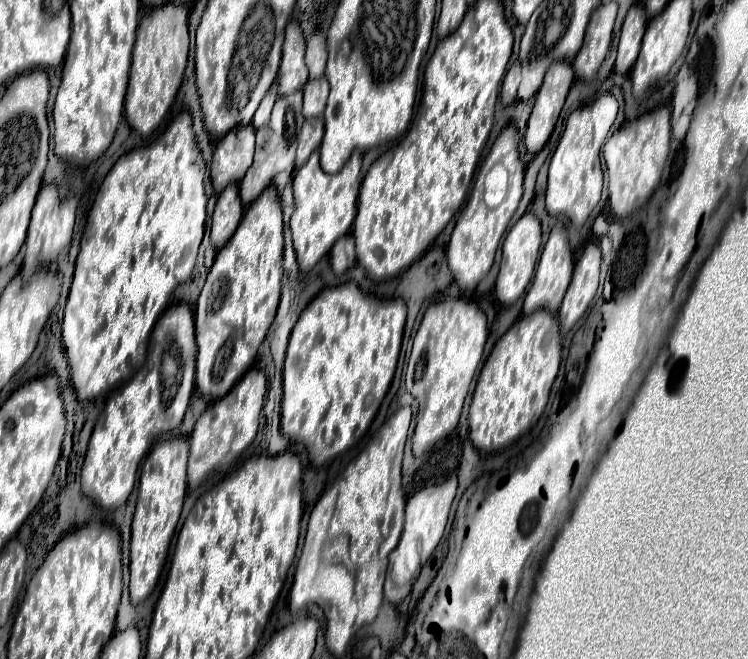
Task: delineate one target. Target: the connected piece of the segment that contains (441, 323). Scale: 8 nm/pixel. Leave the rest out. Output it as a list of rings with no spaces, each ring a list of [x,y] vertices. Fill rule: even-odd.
[[[447,297],[443,301],[431,303],[425,309],[421,327],[413,341],[413,351],[409,357],[405,387],[417,399],[419,413],[417,413],[417,427],[413,433],[413,453],[421,455],[431,445],[435,445],[443,435],[449,435],[461,415],[461,407],[465,395],[469,391],[471,379],[475,369],[481,361],[481,353],[487,341],[487,317],[479,307],[465,299]],[[419,359],[425,361],[425,369],[421,379],[415,379],[415,365]]]

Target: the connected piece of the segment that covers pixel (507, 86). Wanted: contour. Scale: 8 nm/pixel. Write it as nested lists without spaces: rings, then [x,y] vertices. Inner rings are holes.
[[[515,61],[501,85],[501,103],[503,105],[511,105],[513,101],[517,101],[517,87],[519,87],[519,79],[521,79],[521,63]]]

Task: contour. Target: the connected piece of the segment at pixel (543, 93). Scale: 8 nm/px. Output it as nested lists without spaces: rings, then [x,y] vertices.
[[[555,61],[547,69],[547,75],[543,79],[543,87],[539,87],[535,105],[531,111],[531,117],[527,121],[527,133],[525,133],[525,147],[529,153],[539,153],[543,145],[547,143],[557,117],[561,113],[561,107],[565,103],[565,97],[569,93],[569,87],[573,83],[573,71],[571,63],[567,61]]]

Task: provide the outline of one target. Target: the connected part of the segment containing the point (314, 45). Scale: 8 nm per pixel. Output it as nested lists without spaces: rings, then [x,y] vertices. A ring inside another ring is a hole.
[[[315,33],[315,37],[311,37],[307,41],[305,61],[309,67],[309,77],[319,79],[323,75],[325,63],[327,63],[327,43],[325,43],[325,37],[319,37],[319,33]]]

